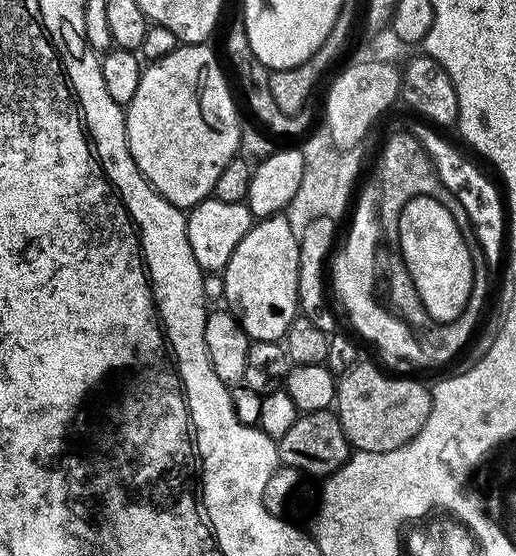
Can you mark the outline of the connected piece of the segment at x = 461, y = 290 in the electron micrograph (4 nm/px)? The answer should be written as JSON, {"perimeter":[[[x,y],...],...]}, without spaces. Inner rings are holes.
{"perimeter":[[[418,195],[408,200],[397,215],[400,258],[406,263],[424,308],[436,322],[452,322],[464,312],[472,294],[475,256],[468,249],[466,239],[460,237],[452,213],[448,213],[440,201]]]}

